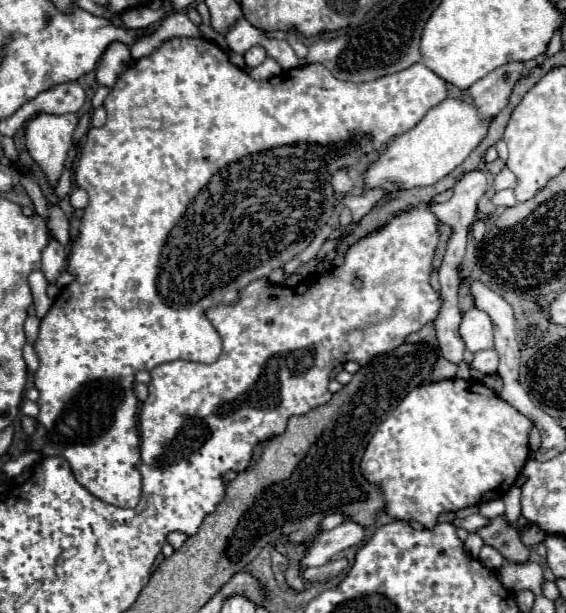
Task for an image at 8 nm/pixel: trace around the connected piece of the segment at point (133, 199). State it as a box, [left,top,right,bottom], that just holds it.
[29,37,447,507]

